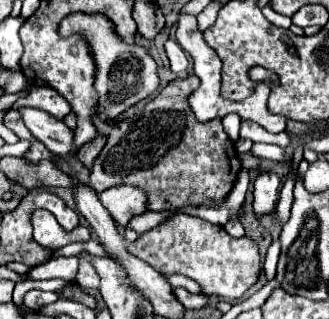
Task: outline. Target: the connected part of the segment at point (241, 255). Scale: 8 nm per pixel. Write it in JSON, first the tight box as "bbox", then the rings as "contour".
{"bbox":[126,214,262,302],"contour":[[[178,214],[158,224],[156,228],[140,234],[136,242],[126,244],[126,248],[160,274],[184,274],[200,284],[202,294],[218,294],[228,302],[242,298],[242,294],[254,286],[262,274],[260,250],[252,238],[232,238],[222,226],[188,214]]]}

